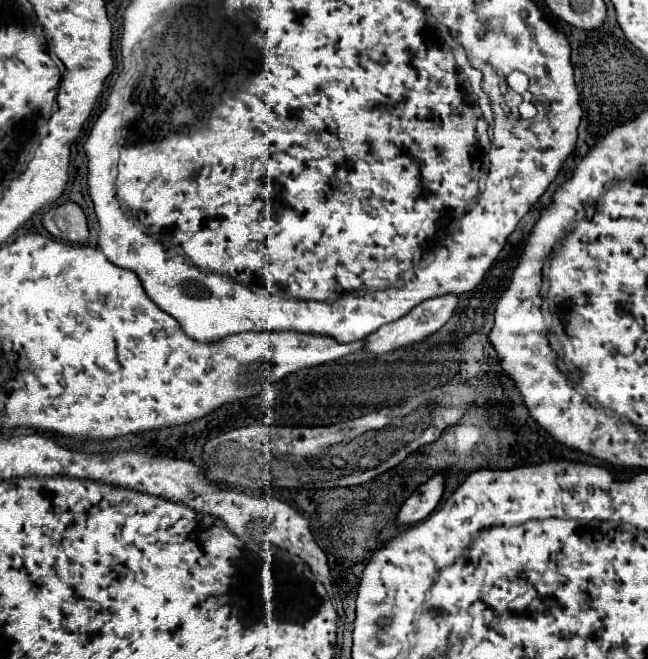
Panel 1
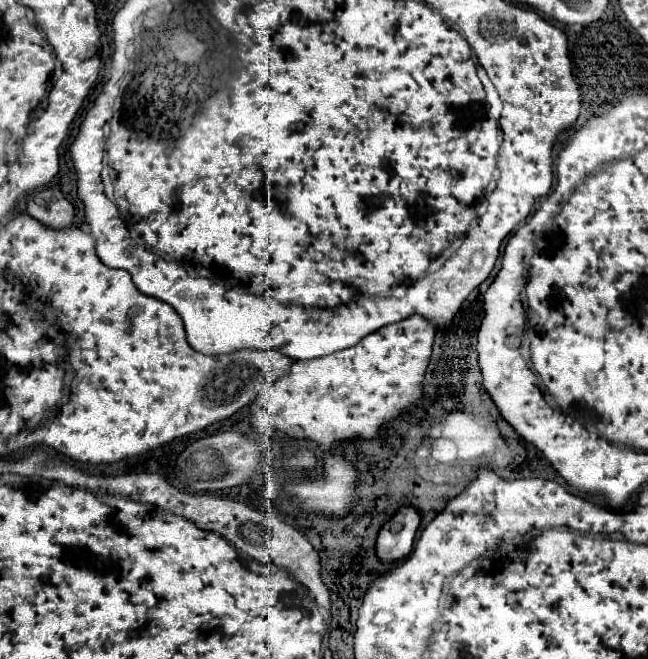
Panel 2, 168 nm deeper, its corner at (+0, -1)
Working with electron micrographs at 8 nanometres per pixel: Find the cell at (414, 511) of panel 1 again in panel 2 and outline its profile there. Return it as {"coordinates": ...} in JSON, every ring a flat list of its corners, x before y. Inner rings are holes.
{"coordinates":[[411,506,401,508,379,532,377,538,377,558,383,564,391,564,397,560,403,560,411,548,413,538,419,526,419,512]]}

